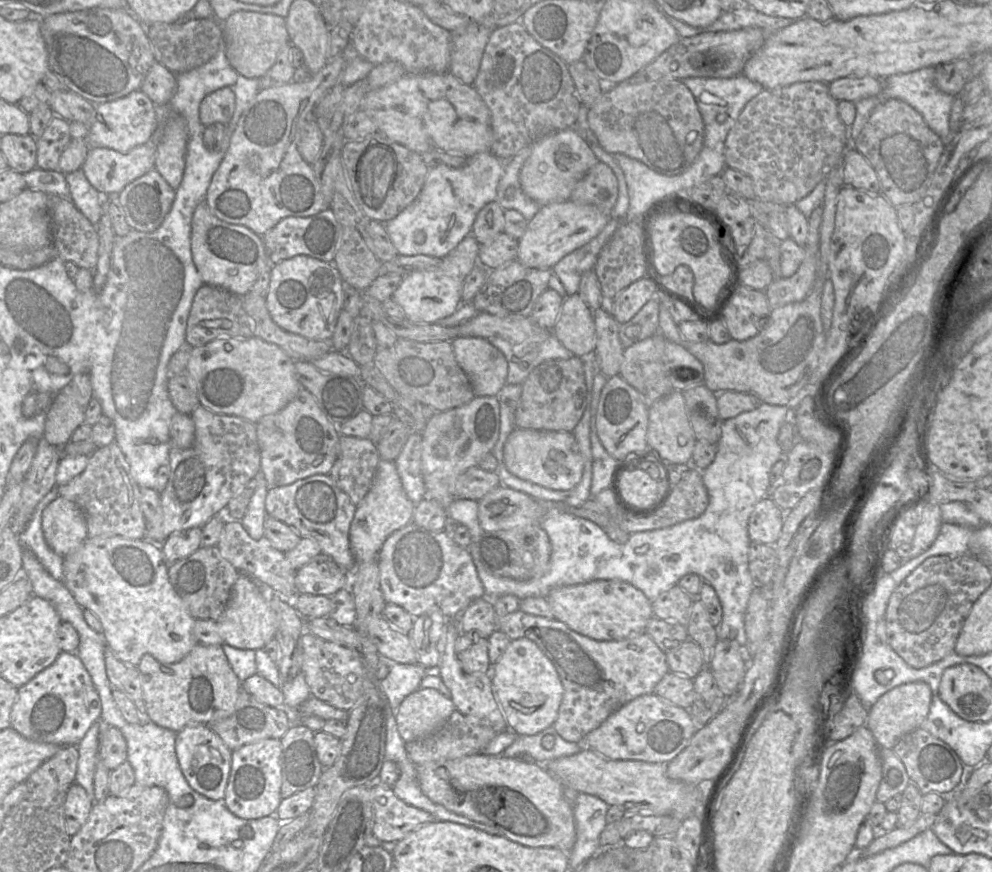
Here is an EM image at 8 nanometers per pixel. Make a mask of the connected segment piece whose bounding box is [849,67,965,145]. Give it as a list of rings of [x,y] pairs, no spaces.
[[[926,67],[909,73],[890,75],[881,80],[881,91],[878,95],[855,101],[856,117],[849,127],[850,140],[854,141],[858,137],[876,106],[894,98],[917,110],[928,127],[940,137],[944,145],[947,145],[953,139],[954,131],[959,131],[963,126],[965,103],[958,96],[949,95],[937,88],[934,82],[935,70],[936,67]]]

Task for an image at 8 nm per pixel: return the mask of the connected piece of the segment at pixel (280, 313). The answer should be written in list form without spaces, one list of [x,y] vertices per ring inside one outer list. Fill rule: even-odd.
[[[297,255],[271,267],[267,309],[283,330],[311,340],[331,339],[343,310],[343,279],[334,262]]]

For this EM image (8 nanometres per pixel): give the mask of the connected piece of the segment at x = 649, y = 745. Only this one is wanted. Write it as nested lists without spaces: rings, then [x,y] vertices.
[[[654,693],[645,694],[623,705],[598,728],[589,732],[583,746],[612,760],[669,763],[689,745],[697,728],[687,709]]]

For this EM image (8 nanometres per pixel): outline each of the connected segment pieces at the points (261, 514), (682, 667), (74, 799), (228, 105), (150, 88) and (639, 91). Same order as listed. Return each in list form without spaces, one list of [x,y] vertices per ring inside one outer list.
[[[261,470],[254,479],[257,481],[257,488],[240,521],[254,540],[260,540],[264,537],[264,520],[267,515],[265,502],[269,487]]]
[[[690,638],[667,651],[666,661],[671,672],[692,679],[705,667],[701,647]]]
[[[74,783],[68,790],[65,799],[66,831],[72,837],[86,822],[94,801],[90,799],[85,789]]]
[[[232,87],[213,91],[200,103],[199,118],[204,127],[214,123],[227,125],[235,109],[235,94]]]
[[[155,61],[150,67],[140,88],[156,105],[167,104],[175,94],[176,89],[176,74],[158,61]]]
[[[680,79],[625,80],[609,86],[588,107],[587,120],[597,143],[606,152],[624,154],[665,176],[686,171],[704,140],[704,123],[695,98]]]

